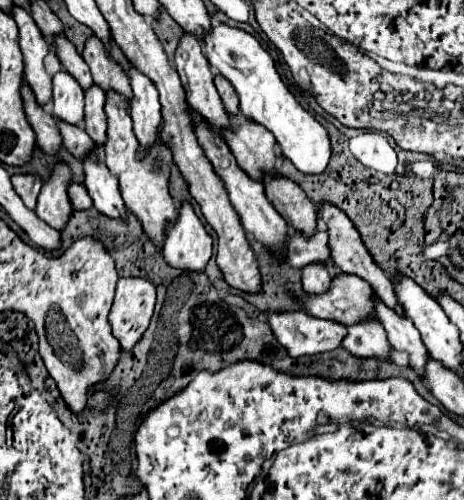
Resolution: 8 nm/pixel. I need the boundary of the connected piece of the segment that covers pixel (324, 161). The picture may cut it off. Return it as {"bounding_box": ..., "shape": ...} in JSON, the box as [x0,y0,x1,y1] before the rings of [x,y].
{"bounding_box":[202,25,332,175],"shape":[[[228,25],[212,27],[210,33],[202,39],[202,45],[210,65],[214,65],[236,89],[242,115],[266,127],[276,137],[282,155],[290,159],[300,173],[308,175],[324,173],[332,157],[328,131],[312,117],[312,113],[308,113],[296,101],[296,97],[284,85],[284,81],[276,71],[272,55],[252,35]]]}

